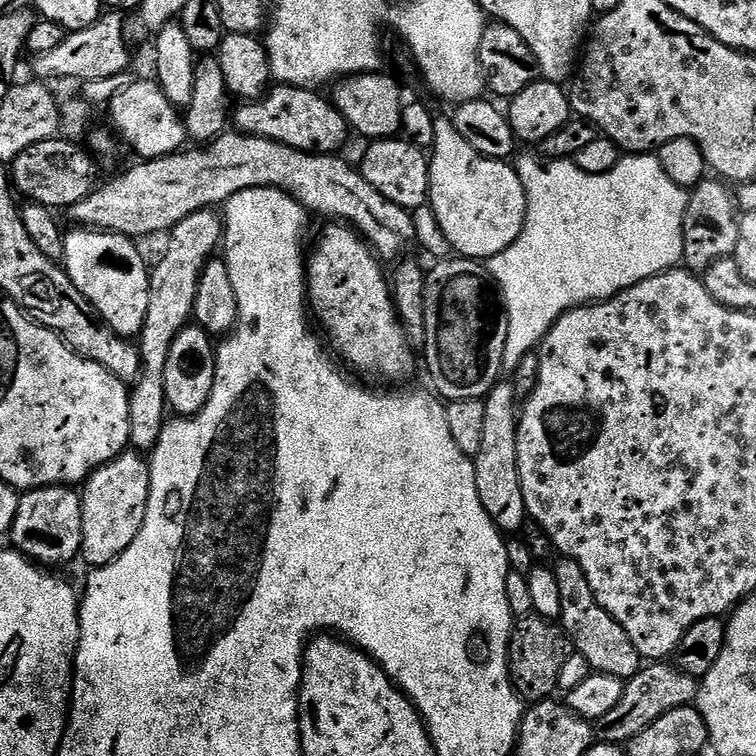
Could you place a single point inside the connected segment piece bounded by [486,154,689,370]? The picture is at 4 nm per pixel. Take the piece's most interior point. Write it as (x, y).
(587, 237)

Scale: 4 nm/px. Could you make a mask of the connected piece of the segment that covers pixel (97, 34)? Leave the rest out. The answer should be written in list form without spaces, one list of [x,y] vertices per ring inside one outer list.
[[[105,11],[94,26],[86,26],[86,30],[78,30],[65,35],[64,40],[55,50],[47,54],[32,56],[31,74],[37,81],[50,80],[97,80],[98,78],[114,78],[114,74],[129,71],[132,64],[132,32],[128,29],[129,17],[123,12]]]

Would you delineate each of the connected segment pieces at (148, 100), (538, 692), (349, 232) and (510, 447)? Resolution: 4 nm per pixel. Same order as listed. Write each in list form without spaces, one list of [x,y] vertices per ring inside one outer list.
[[[133,79],[126,90],[114,94],[106,105],[108,116],[112,119],[111,127],[128,139],[128,144],[137,152],[141,161],[157,160],[181,151],[188,140],[188,129],[184,127],[181,109],[169,102],[155,79]]]
[[[531,615],[515,621],[512,641],[508,647],[508,673],[520,699],[525,702],[547,700],[558,689],[558,673],[562,662],[573,654],[572,640],[559,623]]]
[[[343,222],[325,223],[320,237],[316,240],[316,249],[311,249],[310,259],[306,264],[306,296],[310,301],[311,311],[320,319],[324,327],[323,335],[328,335],[327,343],[332,343],[333,353],[341,352],[344,360],[365,381],[389,380],[389,385],[396,386],[416,368],[414,349],[408,343],[400,318],[396,315],[396,303],[392,300],[392,289],[389,277],[384,276],[381,261],[372,251],[367,240],[355,228]]]
[[[497,382],[484,400],[486,406],[486,423],[482,426],[482,450],[474,458],[476,481],[478,482],[478,498],[482,498],[482,506],[486,514],[490,514],[490,522],[499,528],[501,533],[516,534],[528,516],[526,502],[522,498],[522,482],[518,474],[518,450],[516,449],[516,426],[518,423],[518,400],[516,404],[516,388],[512,384]]]

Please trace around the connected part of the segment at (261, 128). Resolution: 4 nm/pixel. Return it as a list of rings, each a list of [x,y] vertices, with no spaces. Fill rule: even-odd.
[[[280,84],[264,93],[259,100],[250,100],[241,103],[240,109],[234,112],[234,128],[237,132],[244,132],[248,136],[257,136],[273,140],[279,144],[290,146],[299,152],[310,152],[313,154],[336,154],[340,147],[350,137],[350,129],[346,118],[337,110],[331,99],[320,97],[319,91],[311,88],[295,88],[292,84]]]

